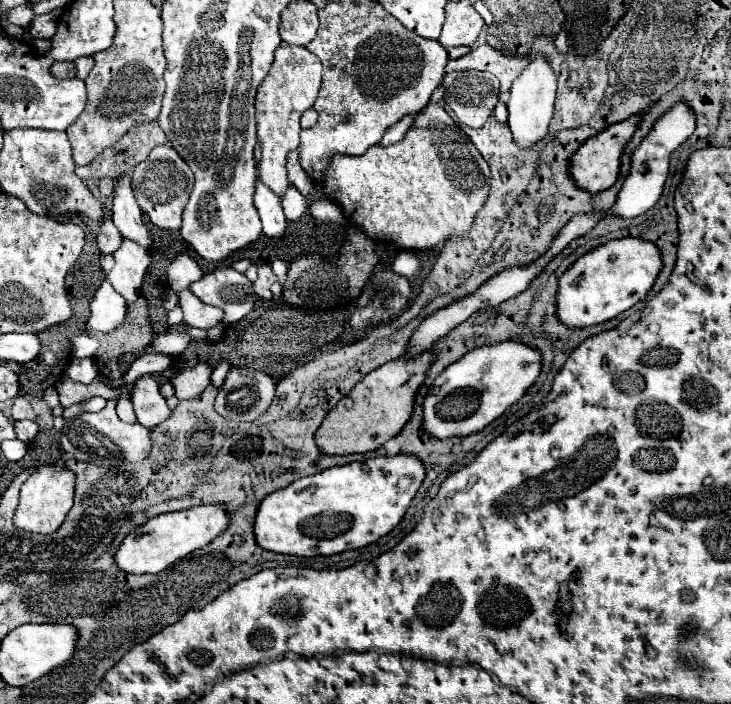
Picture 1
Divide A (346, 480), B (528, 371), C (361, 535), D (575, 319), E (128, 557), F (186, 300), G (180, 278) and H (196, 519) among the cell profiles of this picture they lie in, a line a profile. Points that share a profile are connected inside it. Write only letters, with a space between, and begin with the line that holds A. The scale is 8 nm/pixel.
A C
B
D
E H
F
G

